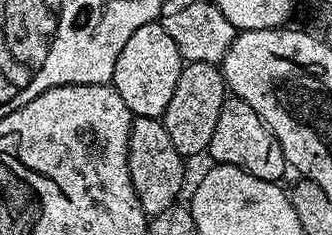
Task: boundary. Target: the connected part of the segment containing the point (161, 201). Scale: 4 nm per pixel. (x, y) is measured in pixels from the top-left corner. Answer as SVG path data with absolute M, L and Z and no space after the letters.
M134 116L129 133L129 177L133 181L133 189L137 193L137 201L148 216L162 216L176 204L183 191L183 163L185 156L177 153L169 133L165 133L162 118Z

